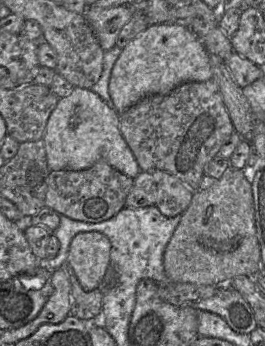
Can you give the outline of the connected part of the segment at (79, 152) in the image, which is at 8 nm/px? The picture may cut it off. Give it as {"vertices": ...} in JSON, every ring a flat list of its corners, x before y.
{"vertices":[[74,87,68,96,59,98,49,116,42,138,49,171,81,171,92,167,97,162,105,162,122,174,134,179,141,169,120,132,119,116,120,114,114,108,90,89]]}

